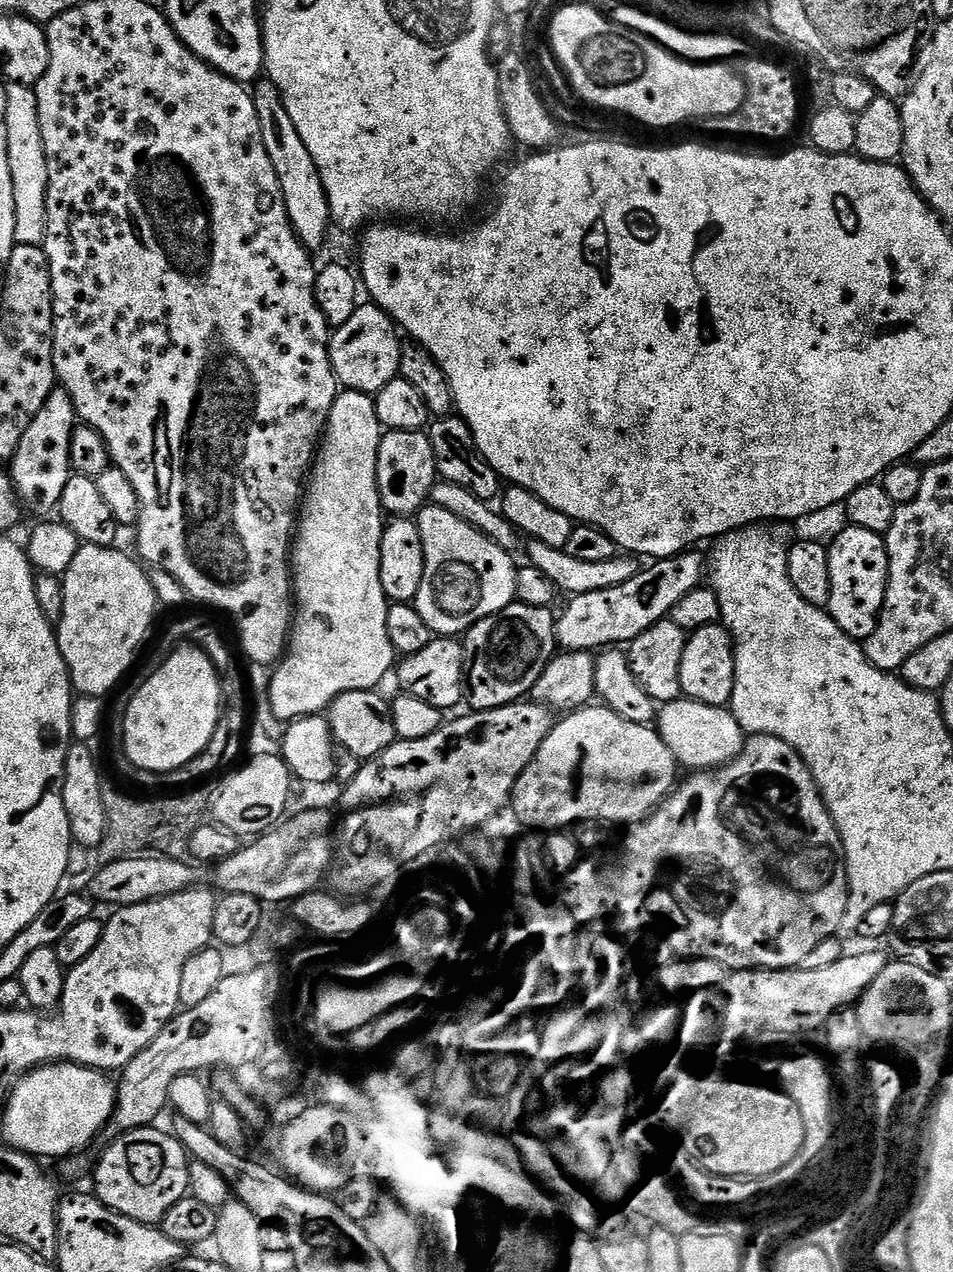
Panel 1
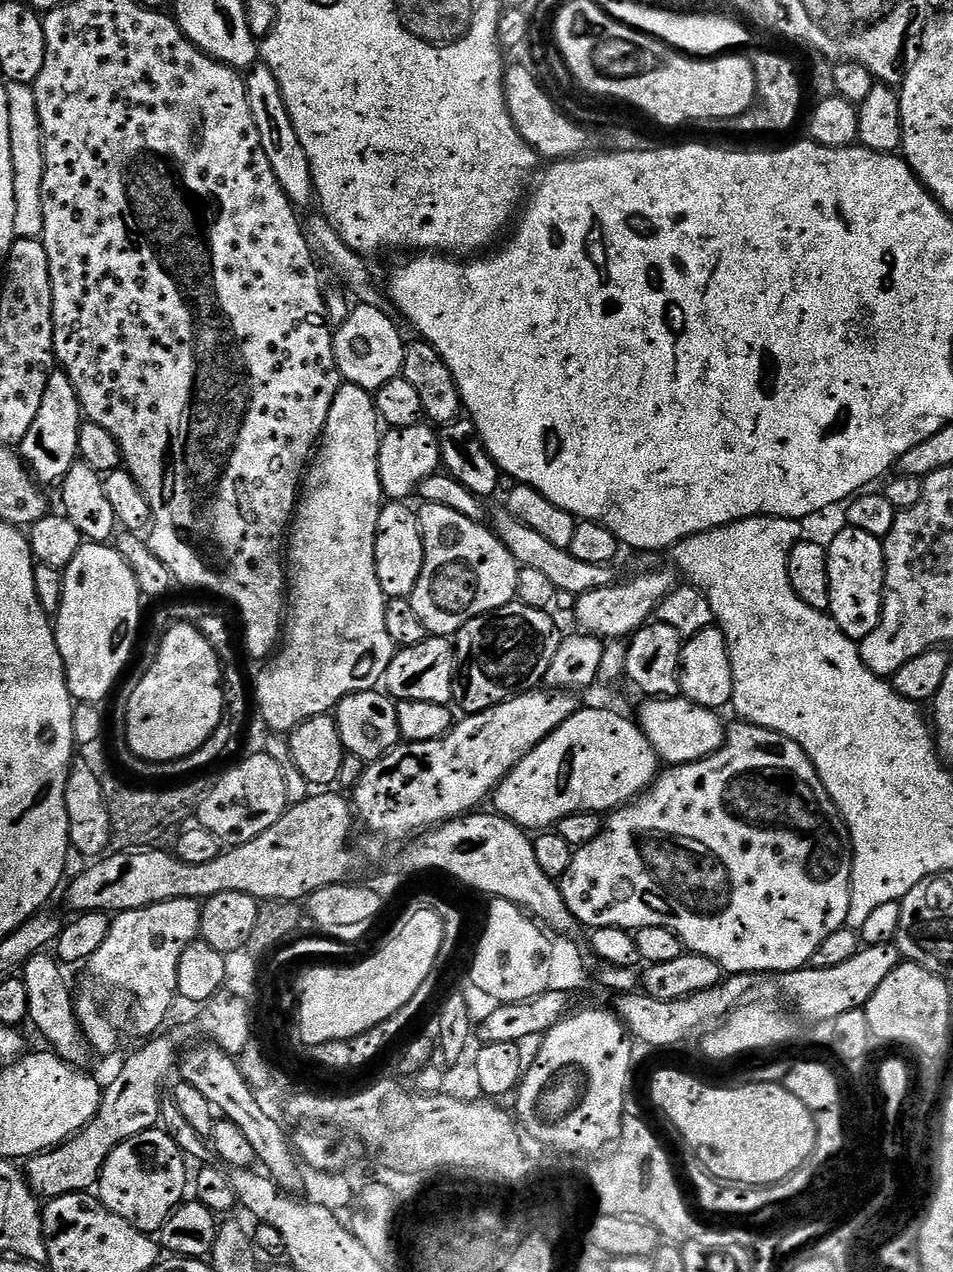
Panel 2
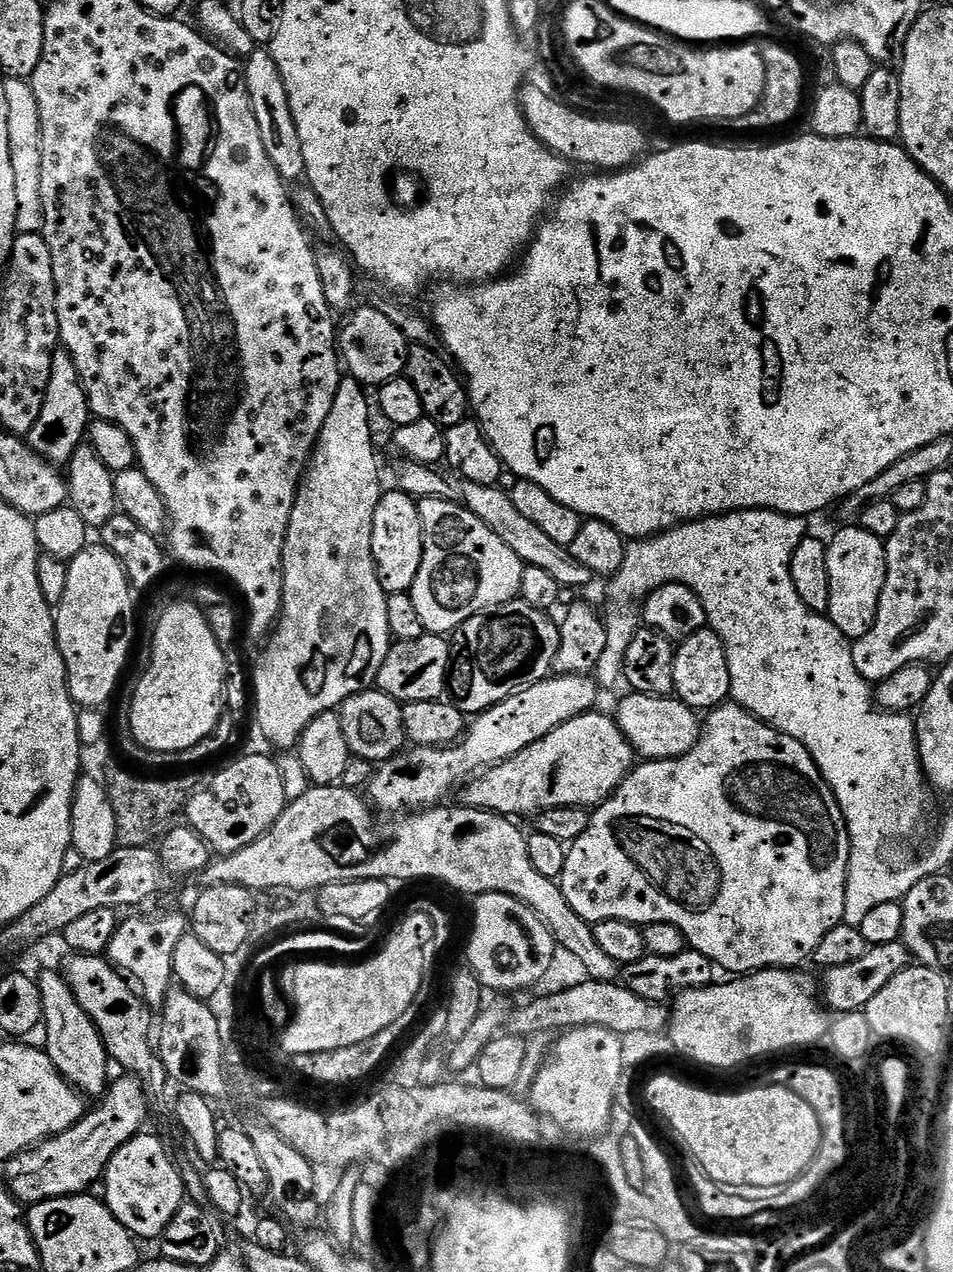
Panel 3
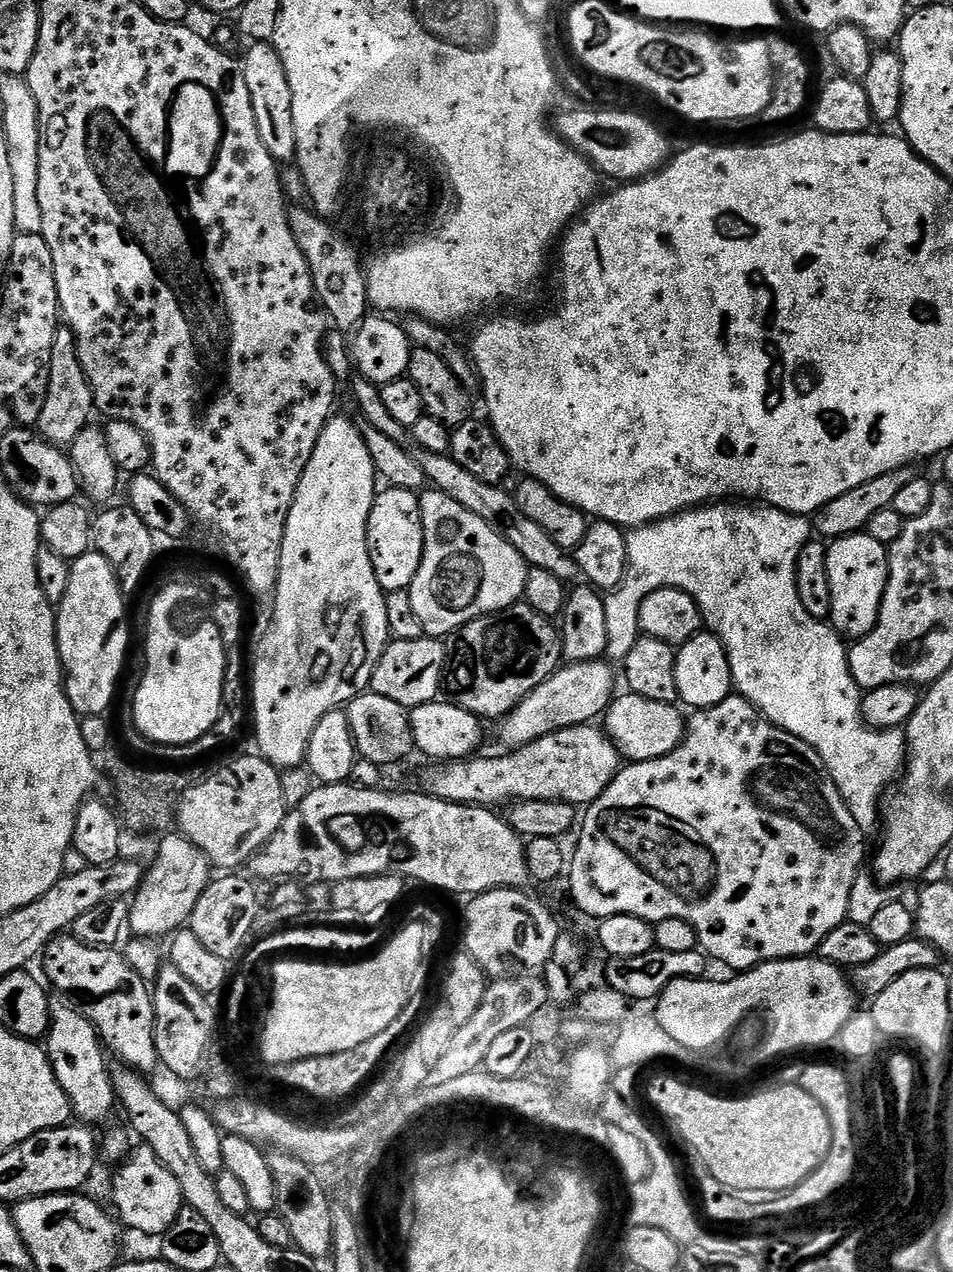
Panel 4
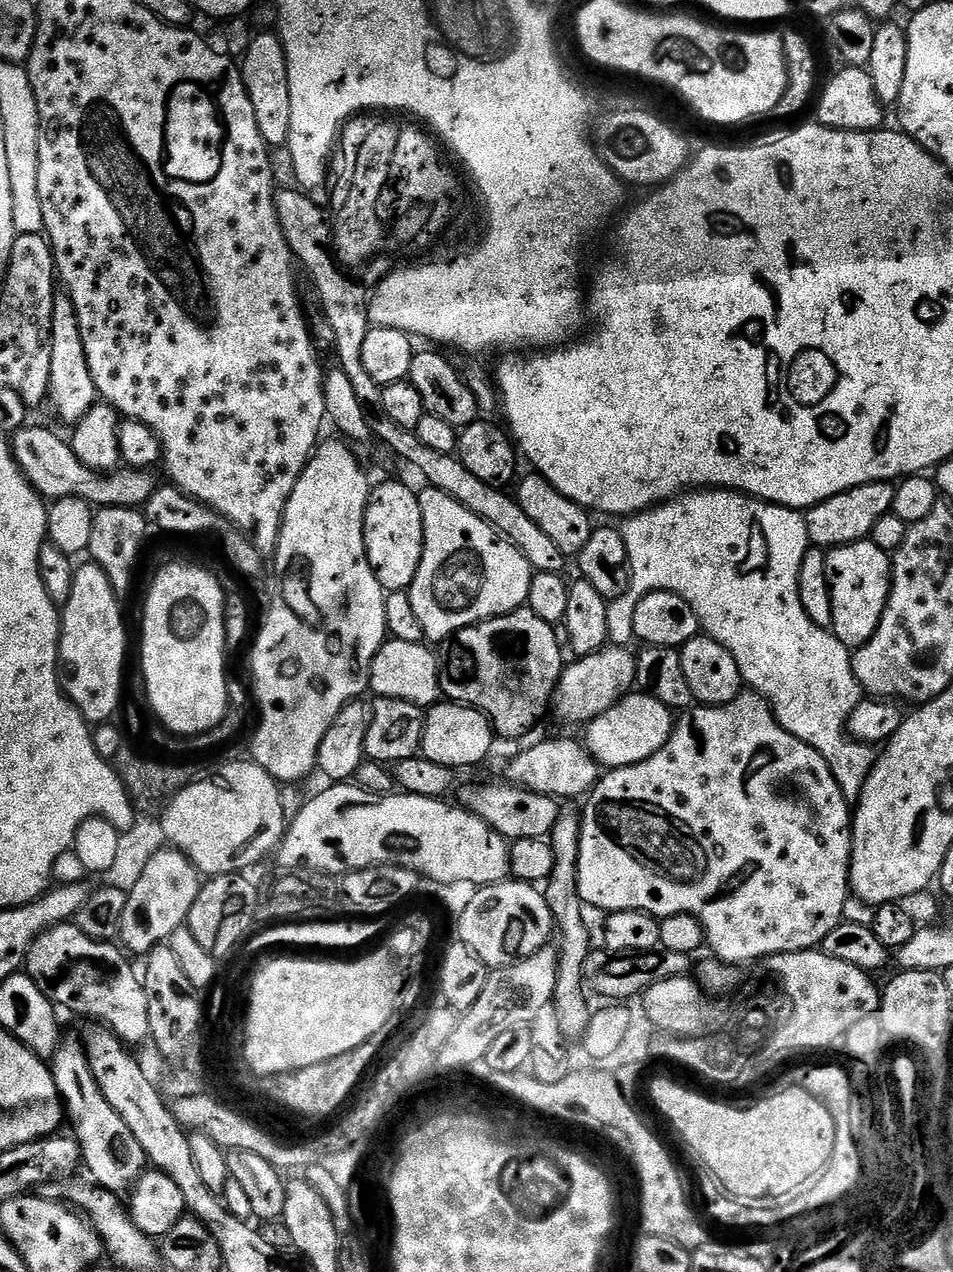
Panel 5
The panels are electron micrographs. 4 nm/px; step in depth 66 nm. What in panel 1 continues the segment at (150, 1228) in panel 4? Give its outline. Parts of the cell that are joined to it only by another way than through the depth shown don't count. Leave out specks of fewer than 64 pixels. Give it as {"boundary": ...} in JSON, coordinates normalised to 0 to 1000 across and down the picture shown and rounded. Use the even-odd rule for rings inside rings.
{"boundary":[[[156,885],[129,890],[116,897],[118,900],[106,907],[101,915],[101,943],[118,953],[156,964],[167,963],[174,951],[198,939],[197,905],[188,899],[184,892],[166,888]]]}

